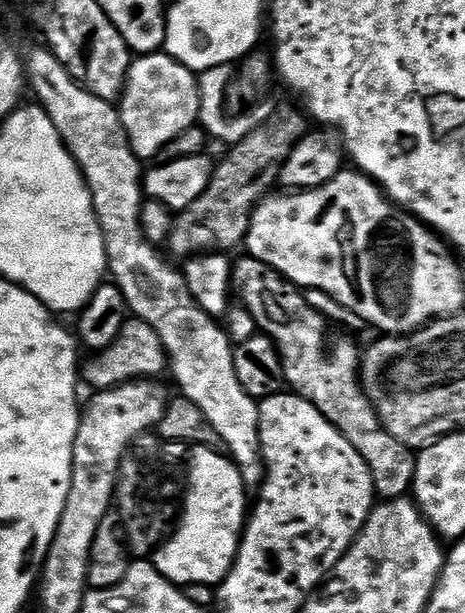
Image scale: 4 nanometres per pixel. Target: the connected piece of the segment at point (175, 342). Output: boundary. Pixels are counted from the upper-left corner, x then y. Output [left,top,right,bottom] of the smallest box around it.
[23,46,267,489]

